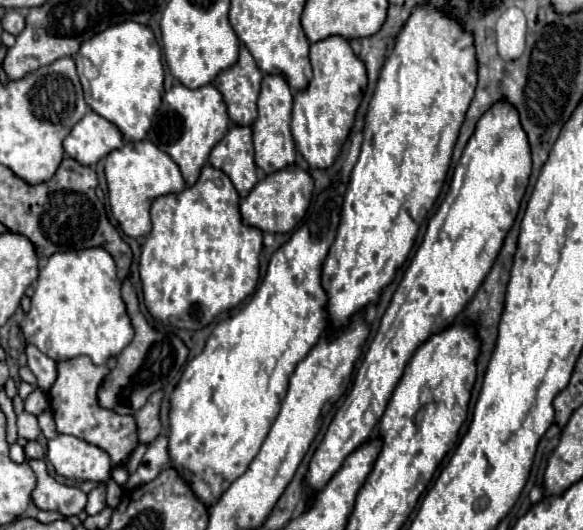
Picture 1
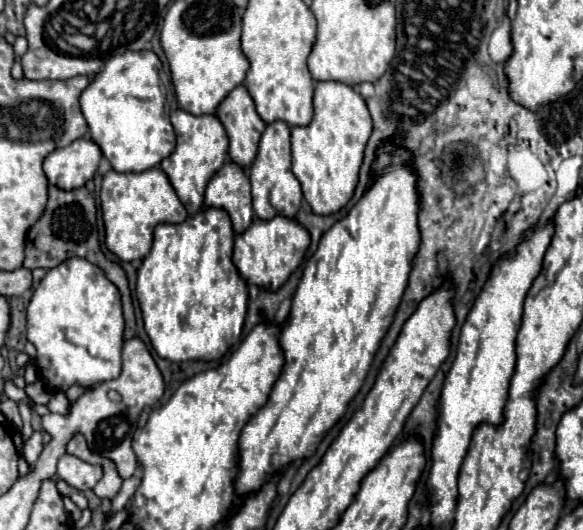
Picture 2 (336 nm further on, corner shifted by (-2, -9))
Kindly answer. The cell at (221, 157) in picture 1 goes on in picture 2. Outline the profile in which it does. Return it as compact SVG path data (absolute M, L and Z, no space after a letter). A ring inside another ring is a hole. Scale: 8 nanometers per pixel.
M226 162L208 182L204 206L224 208L232 220L234 232L244 232L254 218L250 180L244 168L236 162Z

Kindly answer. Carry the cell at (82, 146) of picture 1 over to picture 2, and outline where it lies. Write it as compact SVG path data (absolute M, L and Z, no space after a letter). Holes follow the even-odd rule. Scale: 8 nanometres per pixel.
M78 138L72 144L54 150L44 160L44 172L48 182L58 188L82 188L94 178L102 150L94 140Z

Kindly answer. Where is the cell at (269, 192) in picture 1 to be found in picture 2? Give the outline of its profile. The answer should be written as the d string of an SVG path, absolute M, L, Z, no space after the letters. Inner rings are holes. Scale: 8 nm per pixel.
M274 216L270 220L254 218L248 230L238 234L234 240L234 264L248 284L258 284L262 288L276 290L298 268L308 246L310 232L298 220L286 216Z

